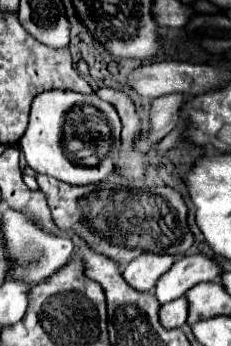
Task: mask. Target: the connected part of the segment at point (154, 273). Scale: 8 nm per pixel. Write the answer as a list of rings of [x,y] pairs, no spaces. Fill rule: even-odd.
[[[141,253],[135,257],[125,269],[123,279],[135,289],[135,291],[153,291],[157,279],[167,271],[167,267],[173,263],[173,257],[167,255],[155,255],[155,253]]]

